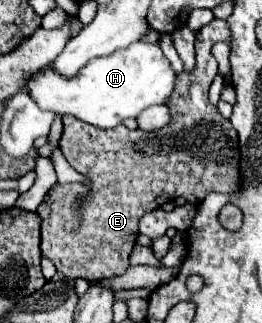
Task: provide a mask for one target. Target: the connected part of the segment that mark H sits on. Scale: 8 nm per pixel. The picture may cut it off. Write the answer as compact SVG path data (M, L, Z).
M140 40L128 48L112 52L110 56L92 58L80 74L70 80L52 70L40 70L32 80L28 80L28 92L42 110L52 110L60 116L72 114L98 128L114 128L126 118L140 116L148 106L166 104L174 92L174 84L176 72L160 46Z

